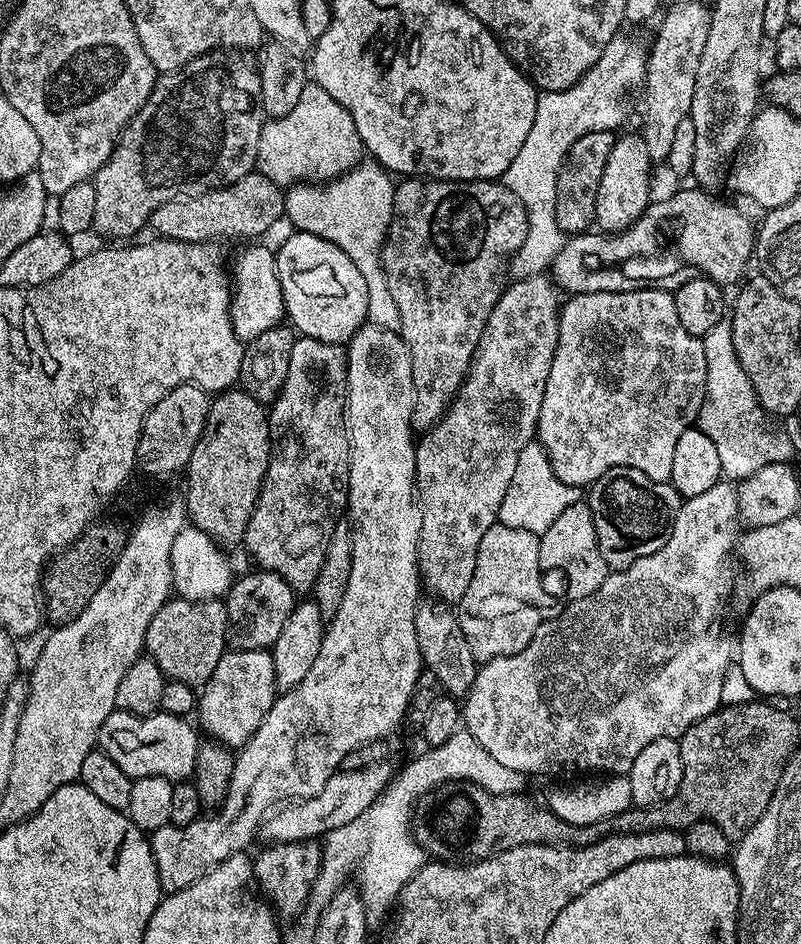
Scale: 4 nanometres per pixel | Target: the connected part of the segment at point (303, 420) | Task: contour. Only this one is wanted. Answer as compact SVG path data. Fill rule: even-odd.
M300 336L293 342L293 349L290 351L289 370L286 373L285 384L280 390L279 397L270 404L268 412L268 429L272 439L272 449L268 455L268 469L264 475L264 481L258 494L258 502L254 514L250 514L250 522L244 531L243 547L248 547L248 552L257 560L259 567L266 572L277 572L284 581L292 587L293 593L311 593L314 582L318 578L318 570L322 570L322 558L326 554L328 537L336 529L338 517L336 515L345 511L348 502L348 429L344 426L346 415L346 352L339 344L322 342L309 336Z

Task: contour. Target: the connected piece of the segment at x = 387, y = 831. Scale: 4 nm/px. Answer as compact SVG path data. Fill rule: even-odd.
M412 772L395 773L389 787L381 792L372 807L364 811L354 822L335 828L322 840L320 876L312 883L311 903L322 910L332 901L332 896L345 887L348 871L356 864L360 875L359 891L365 901L371 902L379 896L395 901L404 884L425 863L426 853L419 844L408 844L404 840L404 804L412 794Z

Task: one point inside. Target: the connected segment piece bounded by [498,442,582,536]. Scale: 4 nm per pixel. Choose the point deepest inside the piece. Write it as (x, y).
(536, 495)

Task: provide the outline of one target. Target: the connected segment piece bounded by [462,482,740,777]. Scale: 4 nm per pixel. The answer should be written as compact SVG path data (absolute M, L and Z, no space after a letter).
M721 482L710 486L710 490L706 490L706 494L698 494L694 498L684 500L680 505L678 514L674 518L674 530L670 534L670 538L666 542L666 546L662 546L662 550L654 550L654 554L650 554L646 558L638 558L638 562L631 564L629 568L621 568L613 571L602 582L602 586L598 586L598 590L593 596L587 596L581 600L573 600L567 606L569 608L561 607L556 613L553 620L545 620L542 626L538 626L538 630L534 634L534 638L530 638L530 642L522 650L518 650L518 654L510 654L502 658L494 658L493 660L481 663L479 665L474 682L470 686L468 695L462 700L462 724L470 734L477 740L478 745L482 746L486 752L494 757L495 761L502 762L509 770L518 771L523 774L532 776L564 776L567 772L596 772L592 774L603 774L605 777L610 776L627 776L628 771L634 766L634 758L638 758L638 754L642 754L642 750L646 750L646 746L650 746L650 742L654 742L658 738L666 738L667 736L678 738L690 726L694 726L694 722L698 722L702 718L706 718L711 712L716 711L721 707L722 698L722 684L723 676L727 670L734 663L734 644L727 640L726 637L720 633L720 628L716 625L716 619L720 616L720 607L724 604L724 595L728 592L728 555L733 555L734 549L738 544L738 531L736 532L736 520L738 524L738 513L740 511L740 504L736 498L736 489L731 483Z

